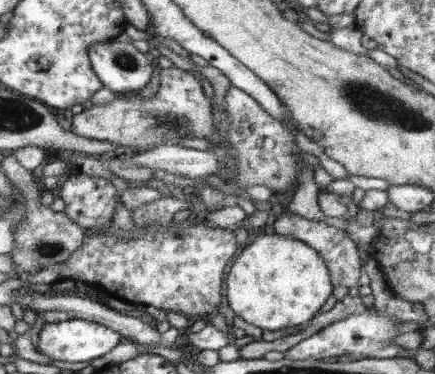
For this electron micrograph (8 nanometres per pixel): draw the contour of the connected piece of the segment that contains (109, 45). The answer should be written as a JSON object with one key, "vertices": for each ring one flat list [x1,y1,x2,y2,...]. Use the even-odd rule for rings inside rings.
{"vertices":[[94,42,87,49,89,63,99,81,114,93,142,90,153,76,153,66,132,43]]}

